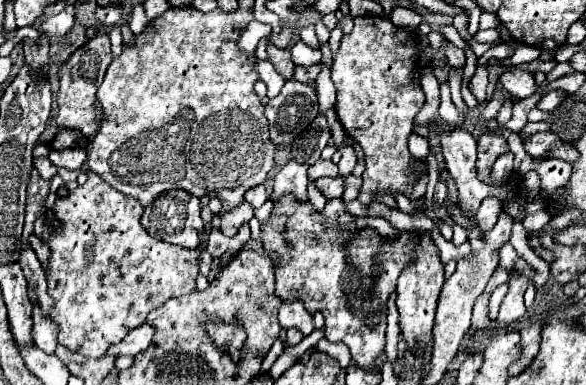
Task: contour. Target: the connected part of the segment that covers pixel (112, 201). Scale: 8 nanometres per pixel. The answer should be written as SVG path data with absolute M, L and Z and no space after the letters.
M88 172L86 184L72 190L66 198L58 198L52 212L62 226L56 228L56 236L48 240L52 256L46 276L48 294L54 300L50 318L60 326L58 340L62 346L84 356L98 358L110 344L122 340L130 328L142 324L148 312L164 306L170 298L188 294L196 288L200 250L186 250L148 236L140 224L144 206L138 200L124 196L116 188L110 188L110 184L104 182L96 172Z

